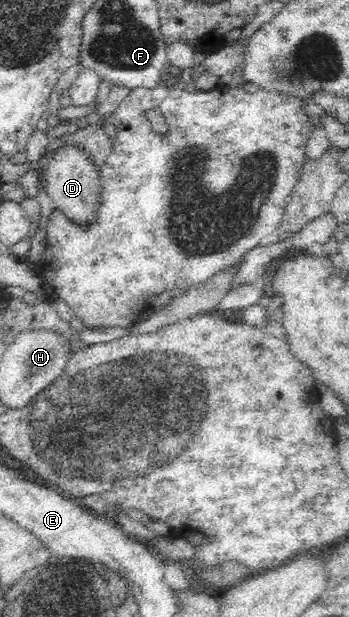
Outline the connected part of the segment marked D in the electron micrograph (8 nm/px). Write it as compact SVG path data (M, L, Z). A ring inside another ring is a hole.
M72 144L57 147L45 167L46 191L51 197L52 207L58 208L68 216L68 220L85 226L95 217L99 208L101 178L99 169L82 148Z

